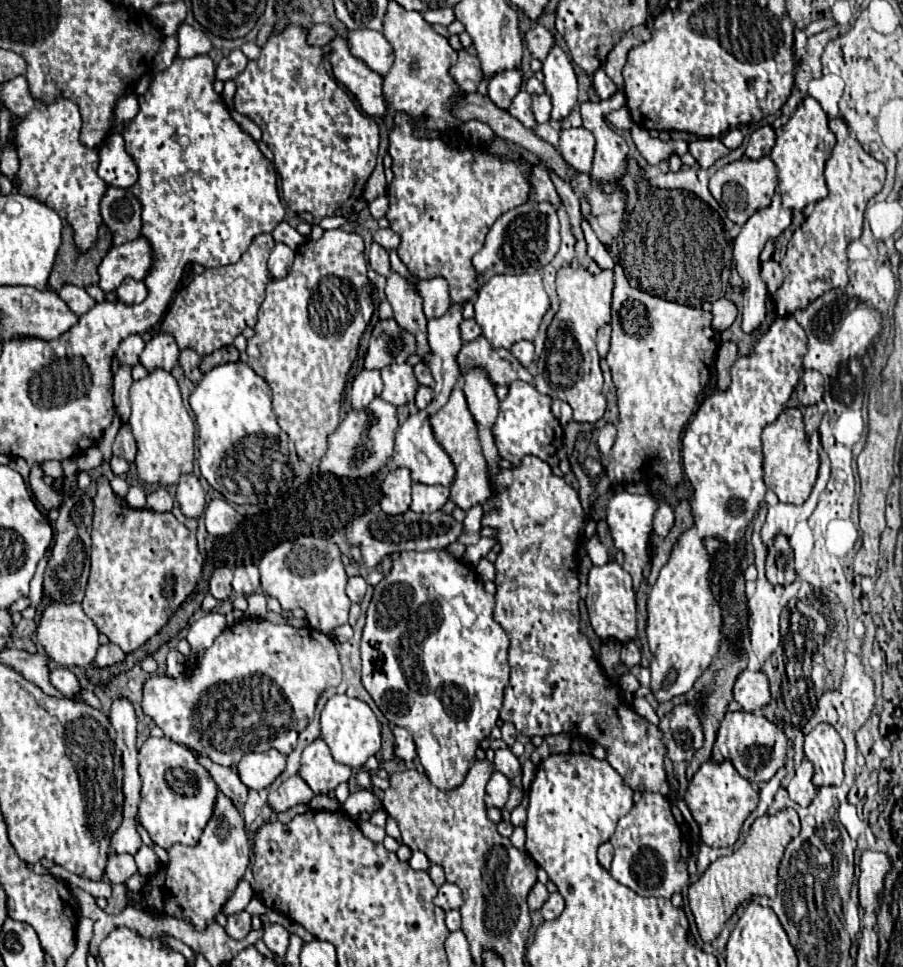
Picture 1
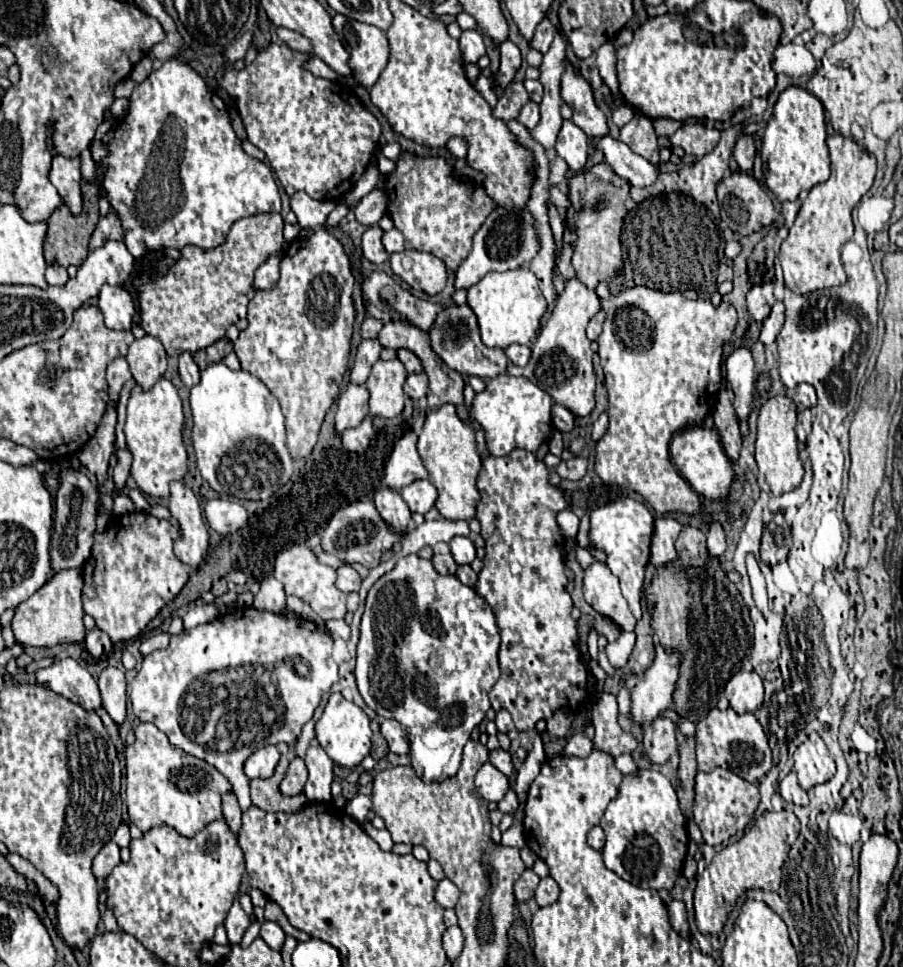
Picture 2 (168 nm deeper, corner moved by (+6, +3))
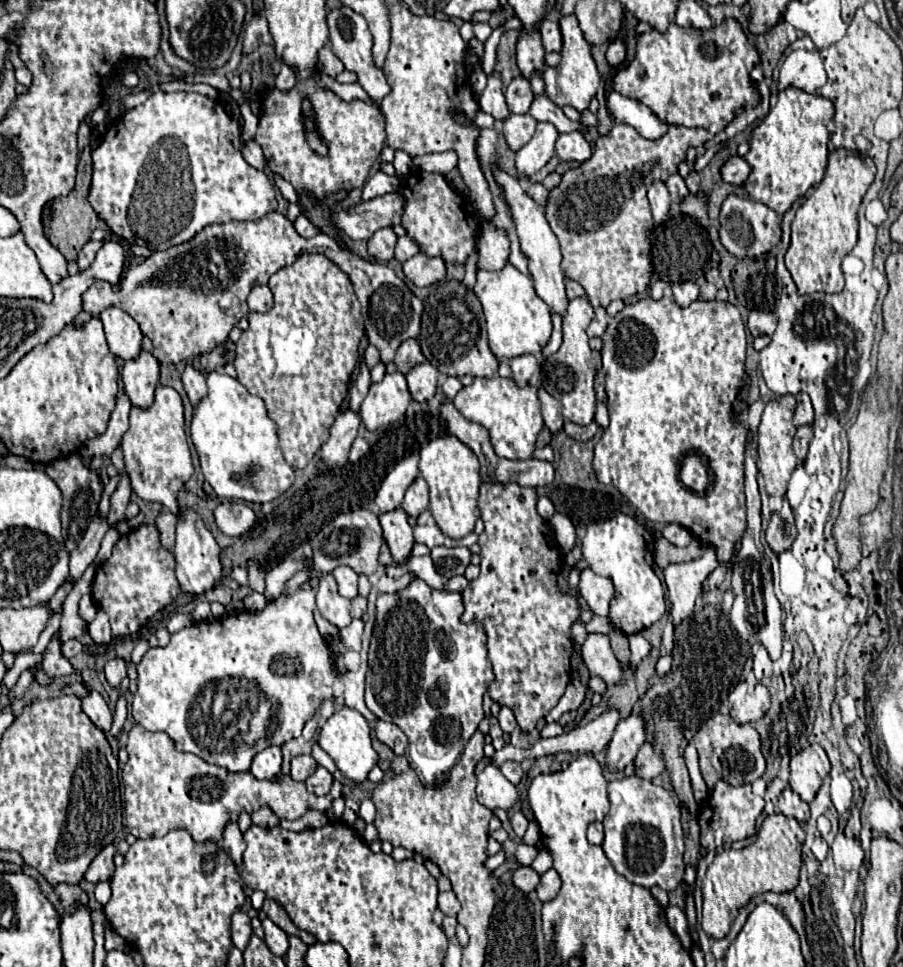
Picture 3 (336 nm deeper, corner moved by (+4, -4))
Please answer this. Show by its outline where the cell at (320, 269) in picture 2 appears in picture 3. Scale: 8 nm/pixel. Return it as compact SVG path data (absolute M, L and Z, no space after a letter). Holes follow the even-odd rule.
M303 254L291 266L277 270L267 286L273 292L275 304L265 314L249 314L249 328L237 342L237 380L249 390L249 394L259 396L265 402L269 418L277 426L279 446L287 464L293 468L305 468L325 444L329 430L341 412L353 368L359 360L363 318L359 308L353 308L355 294L351 280L347 280L347 274L323 254Z

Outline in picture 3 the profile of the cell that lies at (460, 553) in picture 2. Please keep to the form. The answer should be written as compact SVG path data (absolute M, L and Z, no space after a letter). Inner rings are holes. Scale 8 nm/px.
M435 546L431 550L433 564L445 578L453 578L457 574L463 574L469 566L471 552L469 548L447 548L447 546Z

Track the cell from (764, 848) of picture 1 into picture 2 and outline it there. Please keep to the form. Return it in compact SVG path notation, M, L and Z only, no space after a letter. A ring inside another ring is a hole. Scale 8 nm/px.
M782 810L781 813L777 813L777 811L765 811L763 815L759 815L755 821L753 821L753 825L751 825L751 829L737 841L737 843L733 843L733 845L729 845L729 847L725 847L721 853L717 853L715 857L713 857L713 861L711 861L711 865L707 867L699 877L697 877L697 887L695 887L695 895L693 895L693 905L695 905L695 923L697 925L697 929L703 933L703 935L713 935L713 933L719 933L721 929L723 929L723 925L728 918L728 915L732 911L734 905L737 902L737 899L747 891L747 889L763 889L763 891L777 891L779 889L779 883L781 883L781 867L783 867L783 863L785 863L785 857L787 857L787 853L789 853L789 847L791 847L791 841L793 841L793 837L798 837L800 830L799 820L795 816L793 812L787 812Z

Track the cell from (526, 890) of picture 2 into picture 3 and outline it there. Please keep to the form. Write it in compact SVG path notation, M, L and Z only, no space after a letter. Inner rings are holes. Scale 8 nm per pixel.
M519 866L513 874L513 884L523 892L531 892L539 884L539 874L531 866Z

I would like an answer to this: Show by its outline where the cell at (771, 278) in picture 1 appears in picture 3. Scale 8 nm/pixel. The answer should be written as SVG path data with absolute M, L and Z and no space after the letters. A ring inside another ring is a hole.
M753 310L749 314L749 332L757 338L757 336L771 336L771 332L775 332L775 316L771 312L763 312L763 310Z

